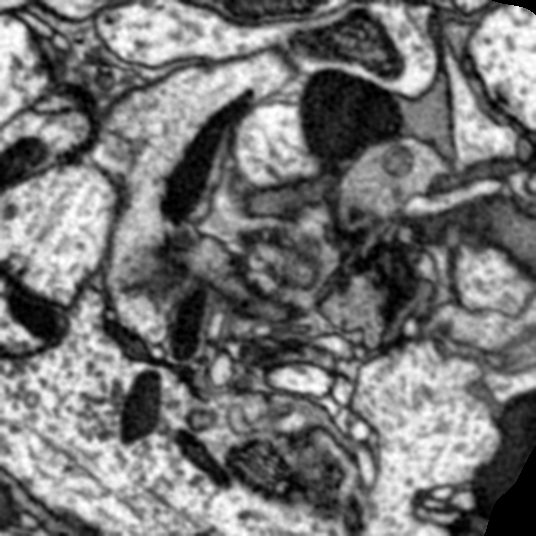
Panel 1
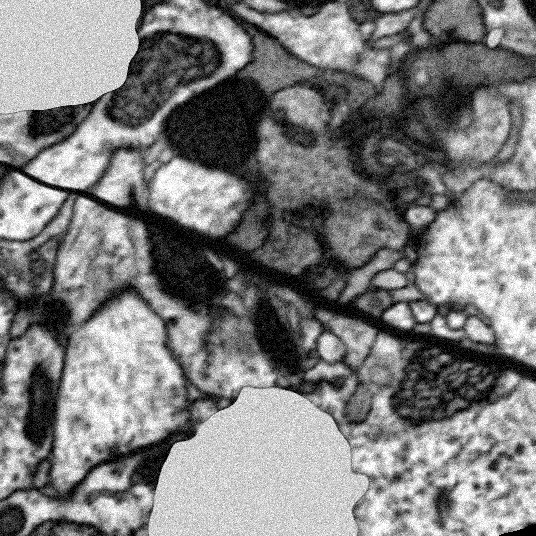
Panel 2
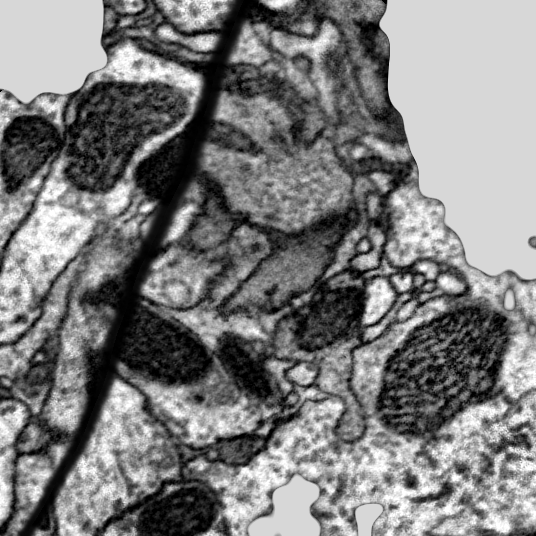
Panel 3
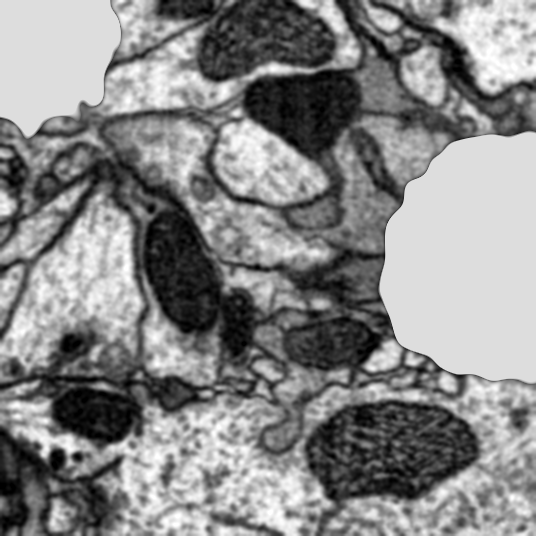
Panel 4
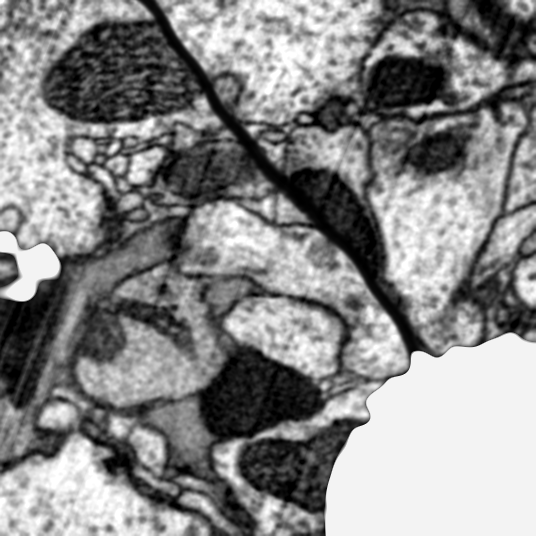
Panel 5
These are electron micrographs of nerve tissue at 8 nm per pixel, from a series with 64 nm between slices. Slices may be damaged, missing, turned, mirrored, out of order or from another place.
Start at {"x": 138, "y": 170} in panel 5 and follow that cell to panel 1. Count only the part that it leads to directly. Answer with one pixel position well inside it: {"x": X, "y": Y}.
{"x": 305, "y": 380}

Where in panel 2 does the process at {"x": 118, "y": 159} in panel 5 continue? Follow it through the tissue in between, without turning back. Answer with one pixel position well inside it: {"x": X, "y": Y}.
{"x": 424, "y": 311}

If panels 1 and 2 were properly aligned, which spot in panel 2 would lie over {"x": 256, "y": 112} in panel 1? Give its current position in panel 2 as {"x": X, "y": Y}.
{"x": 149, "y": 194}

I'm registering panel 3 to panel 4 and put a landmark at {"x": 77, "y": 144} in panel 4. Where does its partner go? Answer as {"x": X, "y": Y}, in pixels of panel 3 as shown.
{"x": 38, "y": 326}

